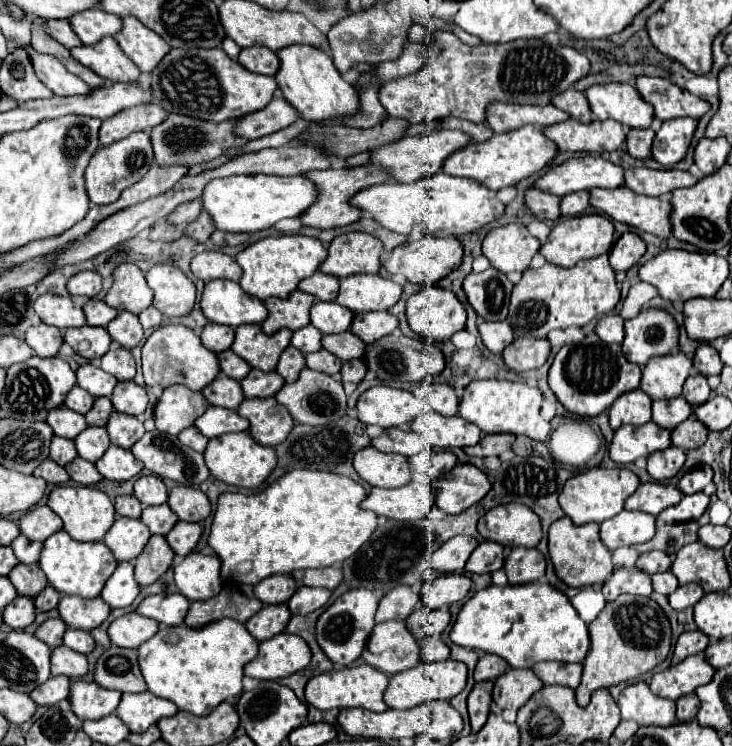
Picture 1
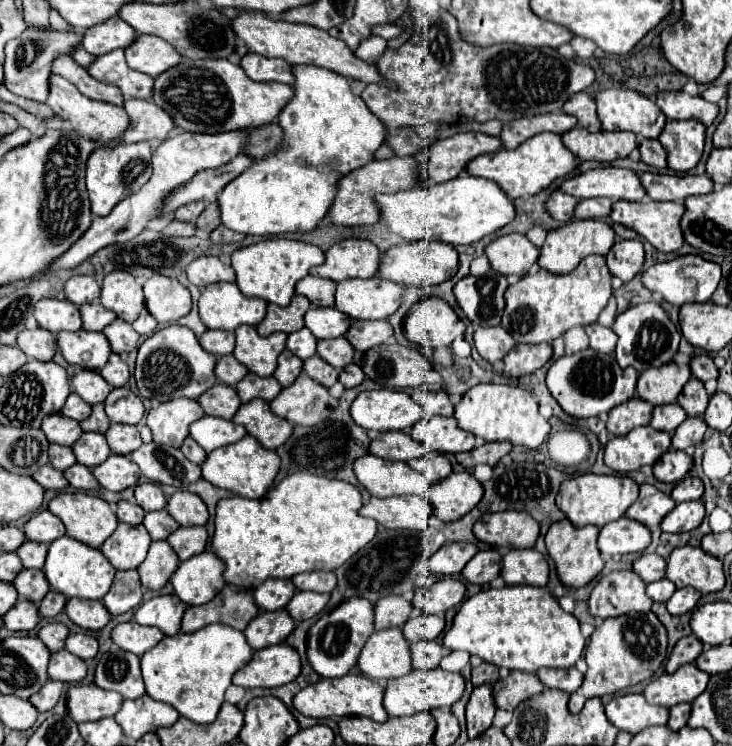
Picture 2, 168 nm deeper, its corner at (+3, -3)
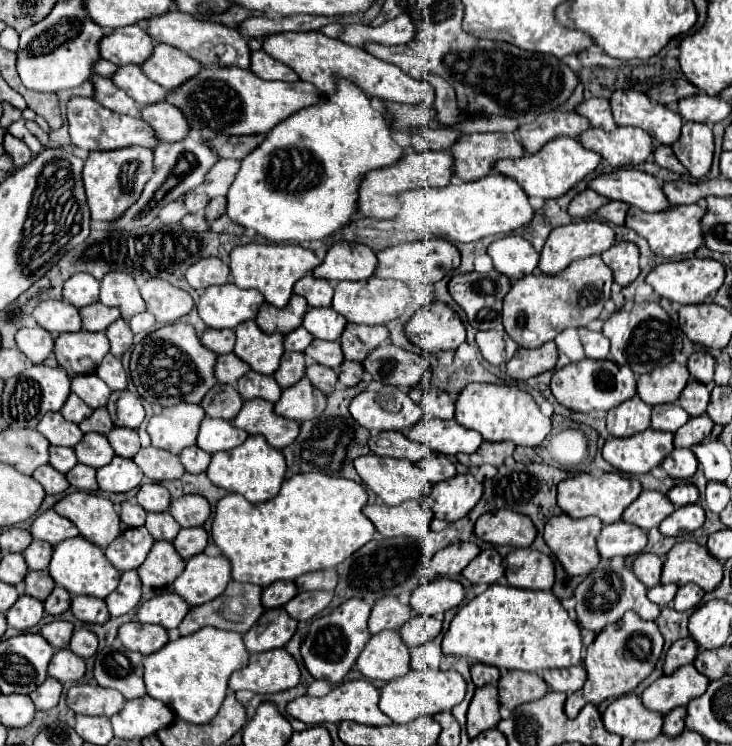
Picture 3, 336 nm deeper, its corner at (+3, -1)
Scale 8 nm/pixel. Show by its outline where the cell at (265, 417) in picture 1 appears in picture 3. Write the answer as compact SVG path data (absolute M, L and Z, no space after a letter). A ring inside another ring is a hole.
M264 399L244 401L234 425L246 429L250 435L264 435L274 449L284 449L298 435L298 423L278 417L274 405Z

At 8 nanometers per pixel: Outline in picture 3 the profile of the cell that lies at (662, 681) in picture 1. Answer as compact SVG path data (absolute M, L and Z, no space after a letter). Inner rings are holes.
M684 665L672 675L662 675L660 679L656 679L650 687L644 689L640 697L648 709L666 715L668 711L684 707L688 705L688 701L702 695L708 683L710 679L704 677L694 665Z

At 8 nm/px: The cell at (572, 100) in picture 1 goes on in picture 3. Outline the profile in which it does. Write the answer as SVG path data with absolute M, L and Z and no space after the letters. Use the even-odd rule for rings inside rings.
M598 97L586 99L576 107L576 113L586 117L592 127L598 127L598 129L604 129L604 131L614 131L618 127L612 119L610 103L606 99L598 99Z

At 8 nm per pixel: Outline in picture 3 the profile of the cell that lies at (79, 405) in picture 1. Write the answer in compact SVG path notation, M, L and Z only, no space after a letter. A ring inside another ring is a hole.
M70 393L70 397L66 399L66 403L64 403L64 407L62 407L60 413L62 413L68 421L72 421L72 423L80 423L80 421L88 419L88 417L92 415L92 411L94 411L94 409L90 409L80 397L76 397L74 393Z

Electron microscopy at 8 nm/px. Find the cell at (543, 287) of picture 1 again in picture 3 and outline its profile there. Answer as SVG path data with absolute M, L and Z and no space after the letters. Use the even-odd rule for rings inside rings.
M600 255L576 259L558 275L524 275L504 297L504 329L520 347L536 349L568 327L586 327L590 321L598 319L604 303L610 299L612 283L612 271Z

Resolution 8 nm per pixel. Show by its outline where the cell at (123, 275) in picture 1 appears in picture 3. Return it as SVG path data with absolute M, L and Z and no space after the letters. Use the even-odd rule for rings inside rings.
M120 271L106 273L106 277L100 281L100 301L108 307L118 307L124 321L130 321L134 315L146 309L134 279Z

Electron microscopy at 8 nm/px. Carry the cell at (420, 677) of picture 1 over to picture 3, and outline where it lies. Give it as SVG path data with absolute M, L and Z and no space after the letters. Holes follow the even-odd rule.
M408 671L404 677L398 677L380 693L380 709L394 723L408 723L422 715L436 715L450 711L454 705L462 703L466 695L466 681L458 671Z

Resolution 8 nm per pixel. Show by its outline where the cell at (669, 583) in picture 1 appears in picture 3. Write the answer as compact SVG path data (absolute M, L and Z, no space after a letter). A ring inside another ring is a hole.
M670 583L670 585L656 585L656 587L648 589L648 599L652 603L664 607L664 605L670 605L672 603L676 591L678 591L678 585L674 585L674 583Z

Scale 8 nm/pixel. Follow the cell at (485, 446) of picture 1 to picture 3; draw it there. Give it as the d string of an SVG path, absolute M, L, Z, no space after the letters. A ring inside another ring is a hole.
M484 441L484 443L478 447L476 453L472 453L472 455L458 453L456 459L458 459L462 465L466 465L466 467L480 467L480 465L486 465L486 463L500 467L500 465L504 463L504 459L506 459L508 455L512 455L514 447L516 447L516 445L514 445L512 441L500 441L500 443L486 443L486 441Z

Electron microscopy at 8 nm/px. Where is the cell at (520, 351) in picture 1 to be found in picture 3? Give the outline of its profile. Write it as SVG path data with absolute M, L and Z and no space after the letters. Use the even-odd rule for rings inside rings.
M554 341L538 349L518 349L516 355L506 363L506 373L512 379L530 379L544 371L552 371L558 359Z

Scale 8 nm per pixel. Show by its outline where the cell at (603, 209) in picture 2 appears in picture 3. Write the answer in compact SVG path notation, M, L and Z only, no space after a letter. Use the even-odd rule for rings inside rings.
M608 201L606 205L602 205L596 215L604 217L606 221L614 223L614 225L624 225L624 217L626 217L626 209L628 205L622 203L622 201Z

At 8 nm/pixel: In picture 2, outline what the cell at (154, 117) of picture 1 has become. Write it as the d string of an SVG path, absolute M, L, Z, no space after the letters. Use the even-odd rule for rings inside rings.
M130 99L126 101L124 109L132 119L130 129L122 135L124 143L138 143L138 141L152 141L152 139L164 141L176 131L176 125L170 119L170 115L152 101Z

